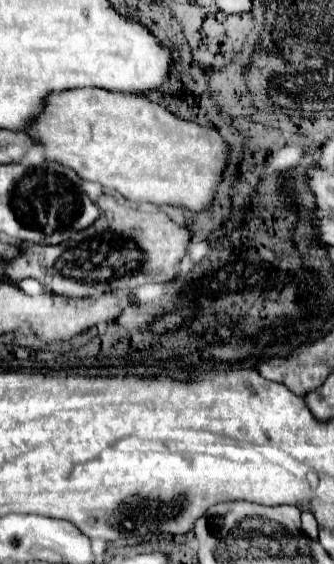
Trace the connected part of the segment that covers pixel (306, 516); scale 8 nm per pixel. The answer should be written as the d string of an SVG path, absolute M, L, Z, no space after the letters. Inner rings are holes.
M302 511L302 529L312 537L318 539L318 523L310 511Z

